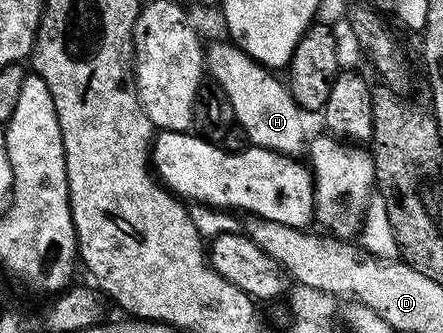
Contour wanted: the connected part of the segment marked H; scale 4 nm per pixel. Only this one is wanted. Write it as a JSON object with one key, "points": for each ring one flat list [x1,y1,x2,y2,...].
{"points":[[224,40,212,45,208,44,204,52,204,66,211,81,221,86,228,100,232,103,235,123,248,134,253,147,272,149,282,155,299,155,301,149,305,149,308,135,306,127,318,120,317,115,310,111,304,111,292,98,289,87,282,81,276,80,275,76,265,65,259,64,246,52,240,51,232,42]]}

